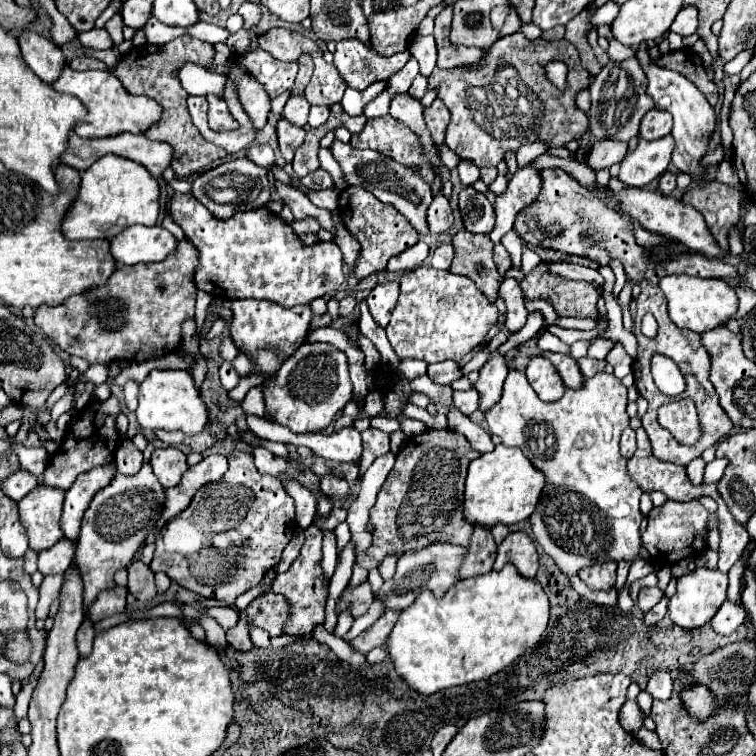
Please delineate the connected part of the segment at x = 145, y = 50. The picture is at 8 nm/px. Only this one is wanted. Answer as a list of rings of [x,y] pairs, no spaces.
[[[177,37],[175,41],[167,43],[167,45],[141,45],[135,47],[133,51],[129,51],[125,57],[121,57],[115,75],[121,79],[121,83],[127,87],[127,91],[131,91],[133,95],[145,95],[155,99],[161,107],[163,107],[163,115],[161,119],[155,123],[155,127],[151,127],[145,137],[147,139],[155,139],[155,141],[165,141],[173,147],[173,171],[179,177],[189,177],[197,171],[201,171],[203,167],[207,167],[213,161],[225,159],[227,151],[205,141],[201,137],[201,133],[197,131],[197,127],[193,127],[191,119],[189,119],[189,111],[187,111],[187,91],[181,89],[181,83],[177,79],[177,71],[183,63],[193,61],[201,67],[209,67],[213,61],[215,49],[213,45],[193,39],[193,37]]]

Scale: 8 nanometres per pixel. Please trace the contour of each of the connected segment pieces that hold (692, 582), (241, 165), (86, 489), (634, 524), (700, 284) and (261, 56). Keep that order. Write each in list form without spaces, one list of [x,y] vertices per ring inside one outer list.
[[[695,569],[683,577],[677,579],[677,591],[669,601],[669,617],[673,623],[693,629],[709,623],[717,609],[727,601],[727,575],[721,575],[719,571],[711,569]]]
[[[247,157],[227,161],[215,169],[201,173],[193,185],[193,195],[199,203],[203,203],[217,219],[229,219],[237,211],[249,211],[265,207],[271,195],[271,183],[267,179],[267,169],[251,163]]]
[[[107,465],[107,467],[95,467],[85,475],[77,477],[73,487],[65,493],[65,505],[61,515],[61,529],[65,539],[77,541],[81,515],[85,513],[85,507],[89,507],[89,499],[93,499],[93,495],[101,487],[105,487],[115,473],[117,473],[115,465]]]
[[[509,371],[501,401],[485,413],[493,435],[503,439],[505,447],[521,447],[523,455],[539,467],[545,475],[545,487],[541,499],[531,513],[531,529],[535,541],[549,553],[563,573],[575,575],[579,569],[603,561],[635,561],[639,553],[639,499],[641,487],[627,475],[627,459],[619,453],[619,435],[629,425],[627,415],[627,389],[615,375],[597,373],[585,379],[579,389],[565,389],[565,395],[557,403],[543,403],[527,383],[527,377],[519,371]]]
[[[667,275],[659,281],[661,291],[667,297],[669,317],[681,329],[691,329],[695,333],[705,333],[721,327],[737,311],[737,295],[723,279],[699,279],[689,275]]]
[[[263,49],[235,55],[233,61],[263,85],[269,99],[275,99],[283,91],[291,89],[297,75],[297,63],[277,61],[273,55],[269,55]]]

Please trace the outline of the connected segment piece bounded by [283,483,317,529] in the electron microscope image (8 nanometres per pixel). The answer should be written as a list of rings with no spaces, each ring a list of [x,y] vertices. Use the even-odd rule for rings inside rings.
[[[287,483],[287,485],[283,485],[283,489],[295,501],[295,511],[297,511],[299,527],[307,529],[313,523],[315,513],[317,513],[315,497],[311,495],[311,491],[305,491],[305,487],[301,487],[301,483]]]

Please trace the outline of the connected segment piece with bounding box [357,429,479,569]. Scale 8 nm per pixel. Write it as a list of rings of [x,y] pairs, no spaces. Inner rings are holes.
[[[427,429],[411,437],[397,453],[395,467],[387,475],[371,509],[369,521],[375,527],[373,543],[357,557],[357,565],[375,569],[387,555],[401,557],[431,543],[469,545],[473,525],[463,521],[463,487],[467,465],[477,457],[479,453],[471,449],[469,441],[451,429]]]

